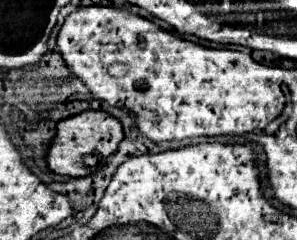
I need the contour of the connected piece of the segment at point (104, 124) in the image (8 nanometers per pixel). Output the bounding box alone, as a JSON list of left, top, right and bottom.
[46,111,122,177]

